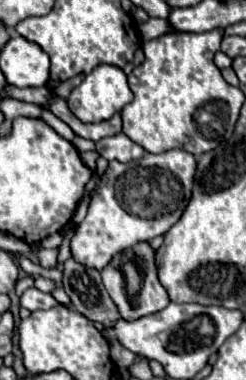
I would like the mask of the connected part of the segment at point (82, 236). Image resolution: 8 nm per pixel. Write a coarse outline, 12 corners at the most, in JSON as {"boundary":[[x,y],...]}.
{"boundary":[[183,149],[109,161],[71,239],[99,271],[167,233],[191,197]]}

